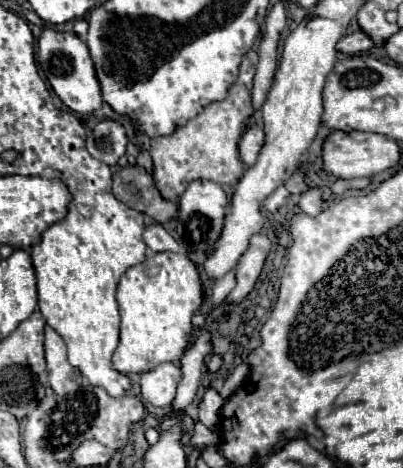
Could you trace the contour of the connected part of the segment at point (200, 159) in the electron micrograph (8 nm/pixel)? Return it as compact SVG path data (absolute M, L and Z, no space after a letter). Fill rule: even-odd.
M245 53L239 65L239 77L231 85L227 97L223 101L211 103L203 113L191 119L187 125L179 127L175 133L167 137L151 139L149 155L153 159L153 179L161 197L167 201L177 201L183 191L195 179L207 179L219 185L231 185L239 181L244 173L244 165L239 159L239 139L247 129L247 121L253 115L251 105L251 87L257 69L257 53Z

